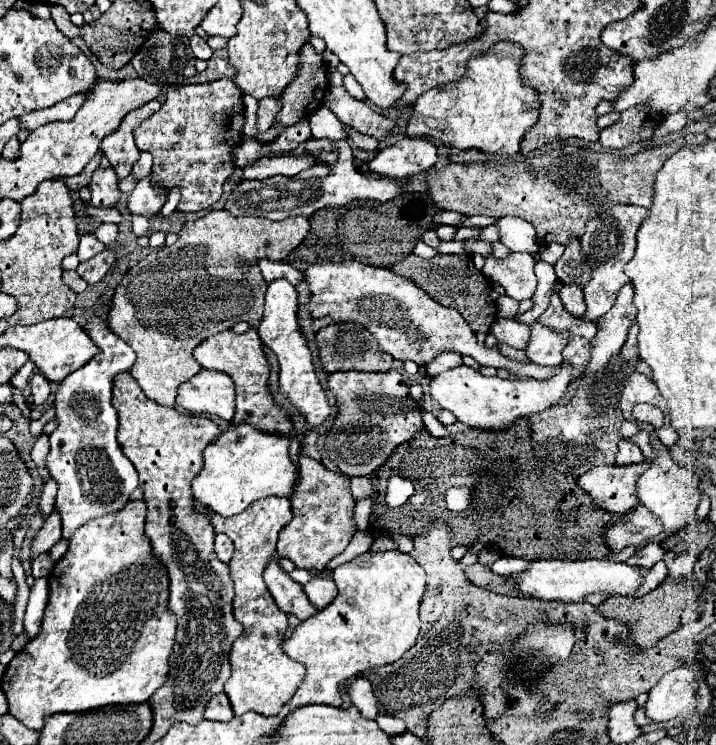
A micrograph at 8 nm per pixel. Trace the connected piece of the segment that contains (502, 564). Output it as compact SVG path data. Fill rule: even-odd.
M498 558L496 562L490 564L490 570L494 574L502 574L502 576L510 576L510 574L516 574L516 572L522 572L528 568L528 562L526 560L520 560L520 558Z

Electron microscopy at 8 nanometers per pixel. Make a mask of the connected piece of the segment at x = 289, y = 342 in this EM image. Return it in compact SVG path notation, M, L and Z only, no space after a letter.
M280 278L274 280L268 286L266 292L266 304L264 304L264 316L262 322L258 326L258 334L260 340L276 354L278 364L280 364L280 374L278 374L278 390L280 394L290 400L290 404L298 410L300 416L304 416L304 420L310 426L320 426L328 414L330 414L330 406L326 400L326 394L314 374L314 364L312 364L312 354L306 346L304 336L298 332L298 322L296 322L296 310L298 310L298 292L296 288Z

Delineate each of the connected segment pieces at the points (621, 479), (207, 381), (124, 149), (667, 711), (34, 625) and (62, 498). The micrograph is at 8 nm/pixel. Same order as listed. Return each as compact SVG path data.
M648 462L630 466L596 466L578 476L578 486L590 496L592 506L610 514L624 514L636 506L636 480Z
M200 370L178 388L176 404L192 414L230 420L234 416L234 382L224 372Z
M152 100L144 106L128 112L128 116L122 120L120 128L112 136L108 136L104 140L104 144L100 146L104 156L110 160L110 166L114 168L118 178L126 178L132 172L132 166L140 154L140 150L136 148L136 142L134 142L134 128L140 126L146 118L150 118L160 108L162 108L162 104L158 100Z
M682 664L666 672L658 684L648 692L646 716L654 722L668 722L672 718L688 718L696 704L696 682L692 670Z
M38 578L30 588L30 598L28 598L26 616L24 616L24 632L28 634L28 638L34 638L38 634L46 602L48 602L48 580Z
M106 316L92 318L86 324L86 332L100 348L100 354L96 354L88 364L84 364L80 370L72 372L62 380L56 392L56 430L48 436L50 438L50 454L48 454L48 472L58 482L58 494L56 494L56 506L62 514L62 538L70 540L72 534L80 528L80 524L86 524L92 518L106 516L112 512L122 510L130 502L130 494L138 488L138 472L134 464L124 456L116 432L118 432L118 412L112 404L112 386L116 374L122 374L130 370L130 366L136 360L134 350L116 334L108 330Z

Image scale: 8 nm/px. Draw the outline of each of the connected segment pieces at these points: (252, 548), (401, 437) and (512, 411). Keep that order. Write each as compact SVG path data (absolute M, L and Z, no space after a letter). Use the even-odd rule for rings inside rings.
M268 496L264 500L252 502L244 512L222 518L220 514L212 514L210 522L214 530L224 532L236 546L236 552L230 560L230 576L234 580L234 618L244 626L244 632L236 638L230 652L232 676L226 682L224 692L230 698L232 710L236 716L252 710L264 716L278 714L280 708L294 696L296 688L304 680L306 668L294 660L290 660L284 650L284 638L288 630L286 614L276 606L270 596L262 572L276 550L278 532L292 520L292 504L290 496Z
M332 372L328 374L328 390L336 398L338 414L326 434L324 452L348 478L370 476L386 462L398 444L412 440L412 436L424 428L418 404L410 398L406 378L400 372Z
M562 362L558 366L558 372L546 380L534 380L534 378L504 380L498 376L482 376L474 368L462 364L438 376L428 378L424 390L440 408L452 412L458 422L472 428L500 430L506 428L510 422L514 422L516 418L524 418L528 414L536 414L548 406L558 404L562 396L568 392L568 386L576 382L572 374L574 374L574 366L570 362Z

